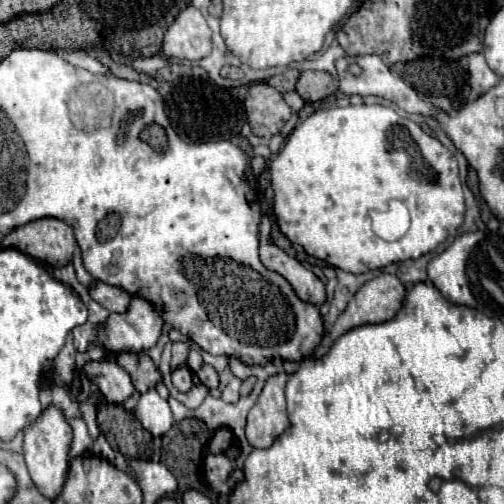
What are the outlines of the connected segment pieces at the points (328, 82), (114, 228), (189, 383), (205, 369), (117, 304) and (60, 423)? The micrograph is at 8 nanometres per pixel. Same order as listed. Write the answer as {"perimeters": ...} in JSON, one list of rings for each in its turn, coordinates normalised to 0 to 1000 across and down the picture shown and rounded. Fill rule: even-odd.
{"perimeters":[[[[597,141],[589,161],[589,185],[613,204],[637,200],[657,188],[661,177],[669,177],[669,161],[645,141]]],[[[212,429],[204,438],[200,438],[196,442],[196,448],[194,448],[194,454],[192,454],[194,476],[210,478],[214,474],[224,472],[236,456],[238,442],[240,442],[240,438],[238,438],[236,429]],[[212,446],[216,446],[216,448],[212,448]],[[200,452],[212,454],[212,456],[204,456],[204,460],[212,458],[210,464],[200,462],[202,460]],[[214,454],[218,454],[218,456],[214,456]]],[[[359,724],[343,736],[343,764],[359,776],[359,780],[371,780],[379,768],[383,768],[383,744],[375,736],[371,724]]],[[[403,724],[403,728],[391,736],[391,748],[395,748],[395,756],[399,756],[407,768],[415,768],[415,772],[427,772],[427,768],[435,764],[435,744],[431,744],[431,736],[427,736],[419,724]]],[[[196,558],[181,569],[181,589],[220,621],[248,621],[260,597],[260,585],[252,577],[196,562]]],[[[97,804],[93,812],[81,815],[81,823],[65,839],[58,839],[46,851],[46,859],[50,859],[46,903],[50,903],[50,919],[58,927],[62,950],[73,958],[73,966],[81,966],[85,982],[97,982],[97,990],[109,990],[121,978],[125,958],[129,958],[133,938],[137,938],[137,919],[141,919],[137,887],[145,875],[141,843],[117,808]]]]}

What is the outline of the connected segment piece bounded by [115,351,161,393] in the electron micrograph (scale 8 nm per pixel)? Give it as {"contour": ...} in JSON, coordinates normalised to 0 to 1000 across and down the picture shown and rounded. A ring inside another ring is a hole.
{"contour":[[[244,696],[244,700],[232,700],[228,716],[260,744],[264,768],[276,780],[288,780],[288,776],[304,772],[319,756],[319,740],[312,736],[312,728],[304,724],[304,716],[296,712],[292,700]]]}

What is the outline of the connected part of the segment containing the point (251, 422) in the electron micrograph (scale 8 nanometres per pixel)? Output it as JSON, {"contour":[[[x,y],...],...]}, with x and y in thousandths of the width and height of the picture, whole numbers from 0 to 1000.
{"contour":[[[554,744],[530,752],[510,800],[498,808],[486,843],[486,867],[498,887],[526,891],[573,847],[565,812],[565,756]]]}

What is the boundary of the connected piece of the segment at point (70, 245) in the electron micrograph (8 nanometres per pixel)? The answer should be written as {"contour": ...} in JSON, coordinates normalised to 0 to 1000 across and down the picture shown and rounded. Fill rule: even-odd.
{"contour":[[[105,431],[73,435],[46,450],[34,450],[10,470],[10,478],[2,478],[2,490],[38,494],[65,514],[89,518],[105,530],[141,522],[149,486],[153,482],[145,470],[145,454],[129,438]]]}

